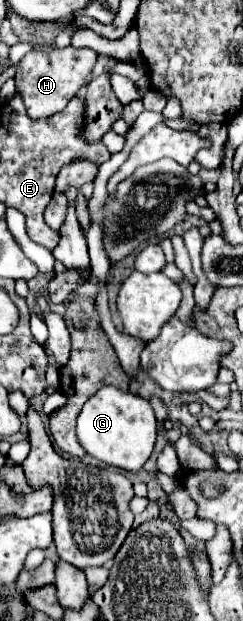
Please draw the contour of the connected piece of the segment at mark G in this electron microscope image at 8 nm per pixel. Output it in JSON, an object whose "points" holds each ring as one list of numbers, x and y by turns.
{"points":[[104,386,84,404,78,416,76,434,80,446,96,460,128,472,138,472,154,450,156,416,148,400,132,392,120,392,118,388]]}

